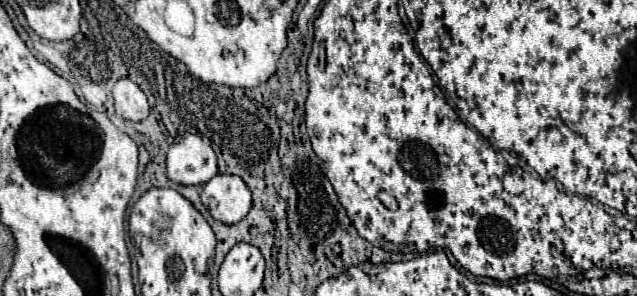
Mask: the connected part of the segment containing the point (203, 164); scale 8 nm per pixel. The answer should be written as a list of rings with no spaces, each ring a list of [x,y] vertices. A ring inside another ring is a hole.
[[[185,133],[167,151],[167,177],[179,185],[203,185],[217,175],[217,157],[199,135]]]

